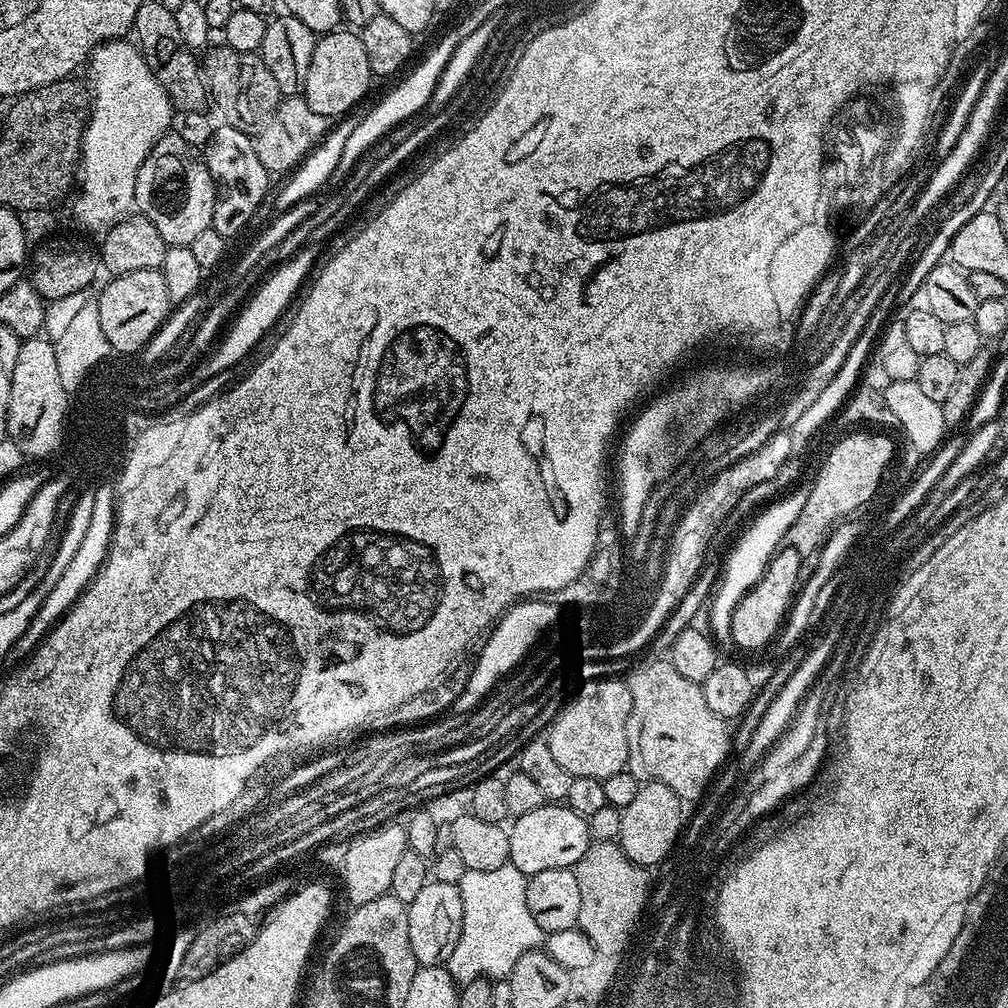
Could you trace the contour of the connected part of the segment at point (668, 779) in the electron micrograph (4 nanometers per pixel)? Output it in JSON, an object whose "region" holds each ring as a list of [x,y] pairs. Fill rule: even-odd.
{"region":[[[656,658],[653,664],[644,664],[627,673],[626,683],[630,690],[632,709],[628,719],[628,767],[639,782],[660,780],[670,786],[681,801],[696,800],[708,788],[712,775],[724,764],[728,756],[729,725],[710,706],[706,706],[706,698],[701,685],[690,682],[690,678],[682,678],[678,670],[664,658]]]}

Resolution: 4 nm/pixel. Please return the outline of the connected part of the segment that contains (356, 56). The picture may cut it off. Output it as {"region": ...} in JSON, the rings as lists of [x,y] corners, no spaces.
{"region":[[[335,30],[325,32],[317,39],[314,54],[310,58],[310,70],[306,70],[306,82],[302,93],[304,101],[318,114],[340,118],[353,111],[356,103],[368,92],[374,75],[360,34],[355,31]]]}

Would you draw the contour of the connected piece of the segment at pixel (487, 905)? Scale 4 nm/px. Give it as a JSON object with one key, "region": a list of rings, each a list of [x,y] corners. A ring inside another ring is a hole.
{"region":[[[511,862],[496,870],[469,869],[462,876],[458,887],[463,902],[463,926],[446,962],[455,982],[465,984],[479,978],[507,977],[518,958],[543,941],[544,933],[526,903],[527,885],[527,876]]]}

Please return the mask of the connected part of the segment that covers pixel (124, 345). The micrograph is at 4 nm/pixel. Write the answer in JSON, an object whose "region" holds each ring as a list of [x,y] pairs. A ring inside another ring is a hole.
{"region":[[[158,268],[134,270],[130,274],[112,276],[98,294],[99,335],[116,352],[143,353],[153,334],[169,319],[174,305],[166,291],[166,278]]]}

